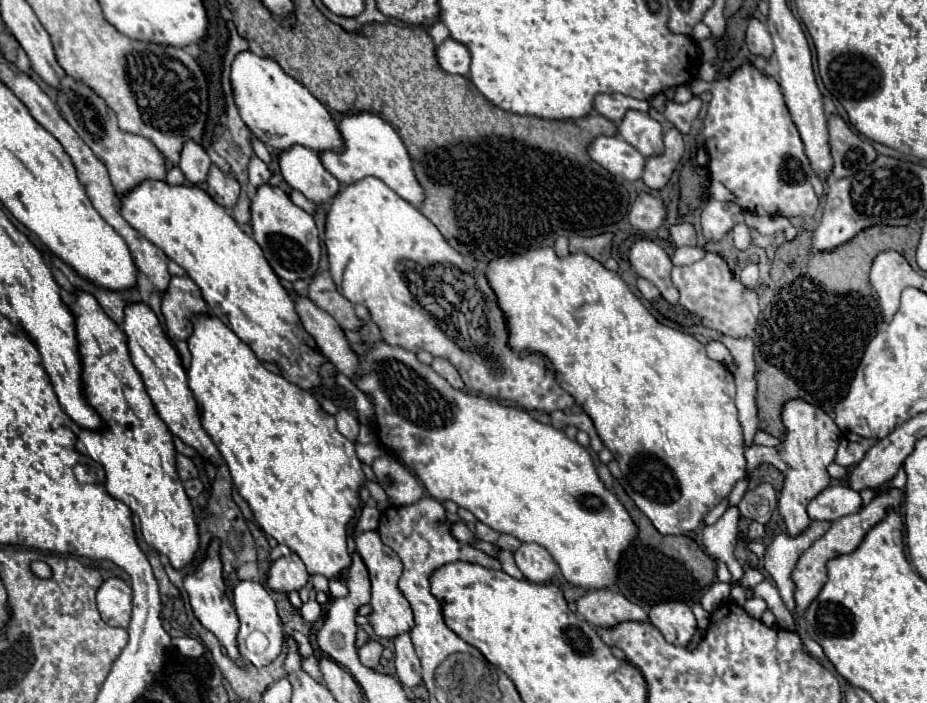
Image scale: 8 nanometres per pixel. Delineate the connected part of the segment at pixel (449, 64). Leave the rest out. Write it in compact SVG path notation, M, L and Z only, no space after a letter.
M446 39L444 43L440 43L436 47L436 59L440 63L440 67L446 73L456 73L456 75L466 75L470 69L470 53L468 49L454 41L454 39Z

